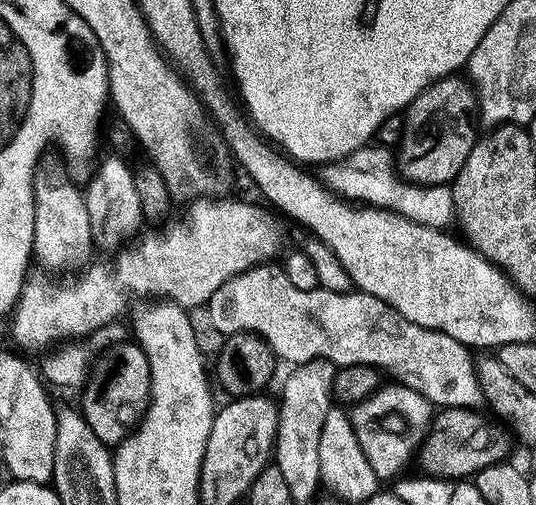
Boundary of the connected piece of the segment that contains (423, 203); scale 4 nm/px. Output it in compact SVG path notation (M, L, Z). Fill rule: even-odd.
M369 144L350 152L337 162L329 162L319 171L318 177L333 194L356 204L367 204L381 210L393 210L395 214L406 216L423 226L444 230L453 225L456 205L452 199L452 187L420 186L409 182L398 169L398 158L389 147Z

